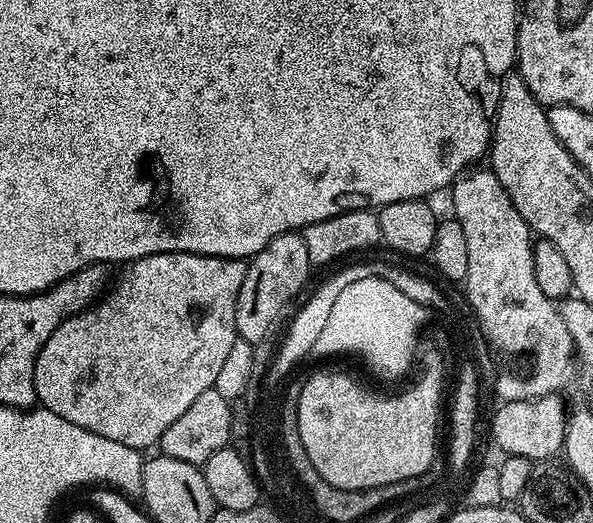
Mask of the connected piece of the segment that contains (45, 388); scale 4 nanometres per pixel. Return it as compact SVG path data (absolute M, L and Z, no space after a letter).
M163 252L131 261L125 268L128 269L121 274L120 281L117 284L115 281L111 285L110 291L103 299L87 308L85 312L81 312L79 316L71 316L69 320L62 322L62 326L58 326L58 330L54 330L54 334L50 334L50 338L46 338L46 346L42 346L34 366L34 386L37 401L54 414L58 414L58 418L66 418L66 422L74 422L74 426L82 426L82 430L102 434L102 438L110 438L110 442L122 442L122 446L141 450L155 449L160 443L162 434L166 434L167 428L194 403L194 398L198 398L198 394L206 394L206 390L216 387L218 370L222 366L222 361L226 359L226 353L230 351L230 346L234 346L234 342L238 338L234 310L238 302L238 290L242 290L242 281L246 278L248 265L245 261L221 256L199 256L189 252Z

